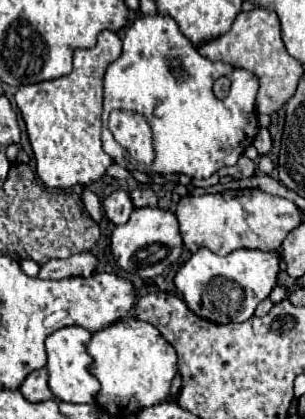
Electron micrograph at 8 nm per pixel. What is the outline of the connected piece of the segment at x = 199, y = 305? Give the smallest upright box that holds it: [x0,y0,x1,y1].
[174,248,280,324]

